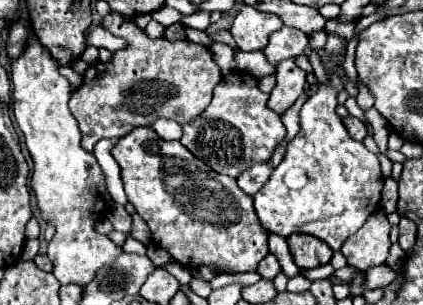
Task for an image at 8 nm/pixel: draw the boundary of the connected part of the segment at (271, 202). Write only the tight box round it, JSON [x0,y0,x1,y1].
[253,18,383,250]

